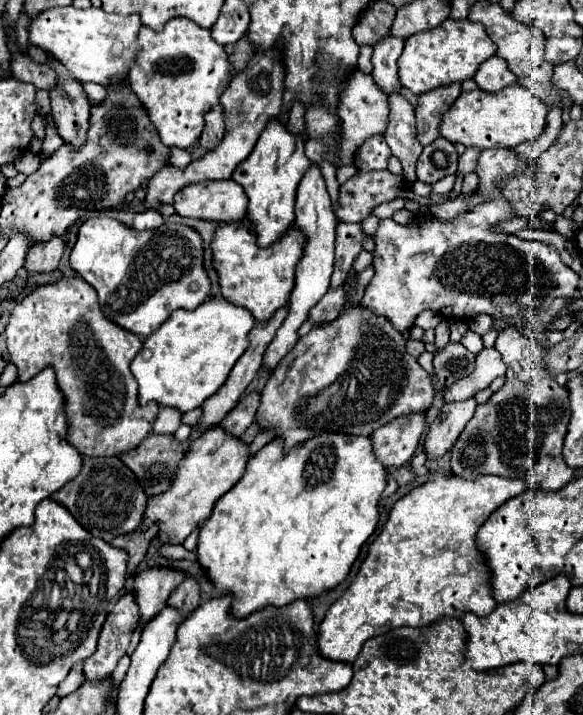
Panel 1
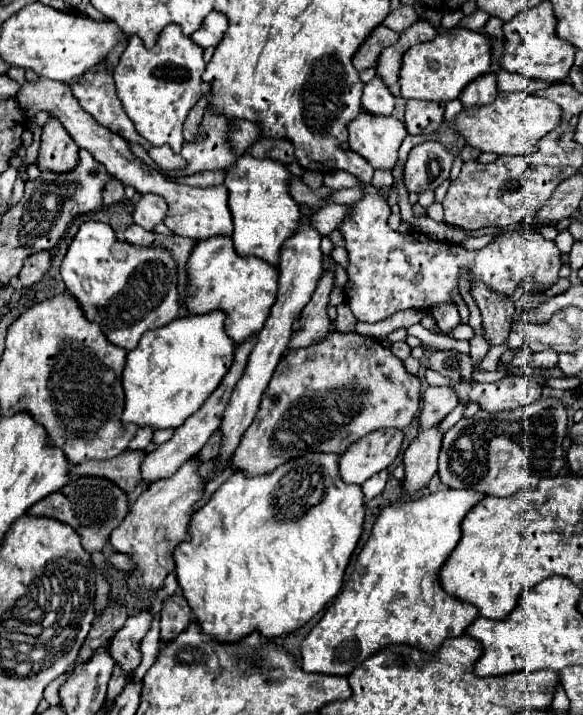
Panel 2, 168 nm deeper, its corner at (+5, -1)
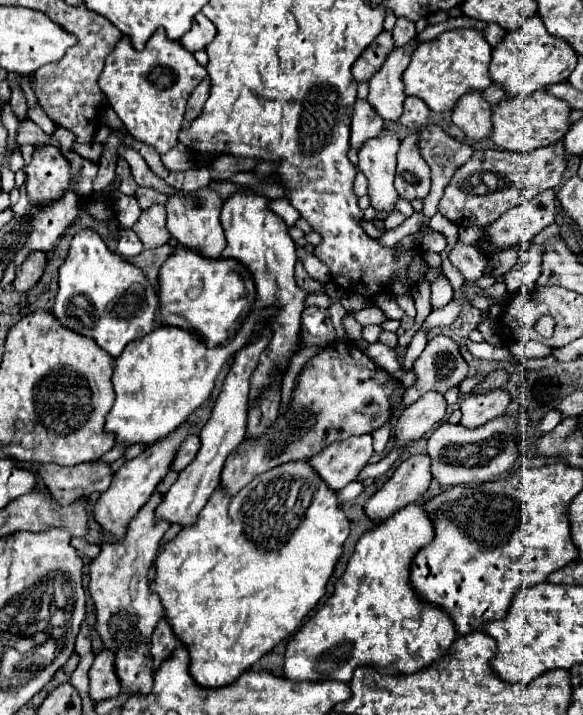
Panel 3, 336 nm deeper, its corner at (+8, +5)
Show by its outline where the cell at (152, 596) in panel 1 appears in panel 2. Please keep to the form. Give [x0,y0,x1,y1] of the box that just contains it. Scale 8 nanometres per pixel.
[109,608,151,676]

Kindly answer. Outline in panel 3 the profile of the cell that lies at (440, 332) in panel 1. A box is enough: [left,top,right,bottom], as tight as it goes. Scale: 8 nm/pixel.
[460,388,512,428]

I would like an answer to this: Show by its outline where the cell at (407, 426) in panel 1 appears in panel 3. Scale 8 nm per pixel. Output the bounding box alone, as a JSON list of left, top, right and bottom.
[310,434,372,490]

